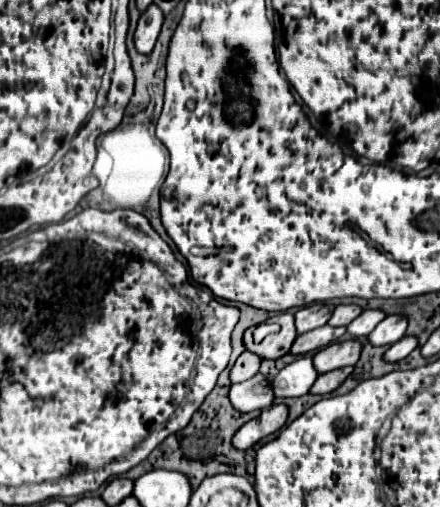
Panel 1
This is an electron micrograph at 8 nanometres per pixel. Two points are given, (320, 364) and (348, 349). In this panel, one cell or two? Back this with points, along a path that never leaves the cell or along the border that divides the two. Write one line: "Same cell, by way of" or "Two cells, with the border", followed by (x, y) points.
Same cell, by way of (334, 361)

